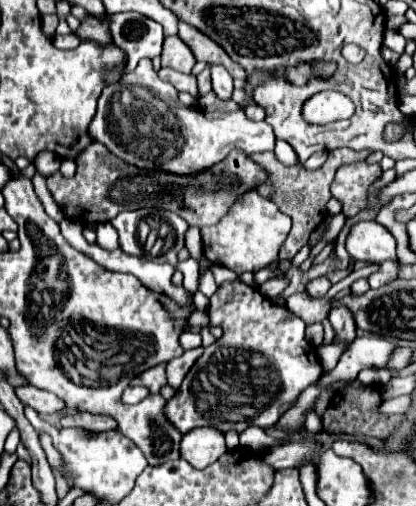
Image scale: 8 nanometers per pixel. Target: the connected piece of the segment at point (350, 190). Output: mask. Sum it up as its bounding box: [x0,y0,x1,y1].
[330,162,382,218]

